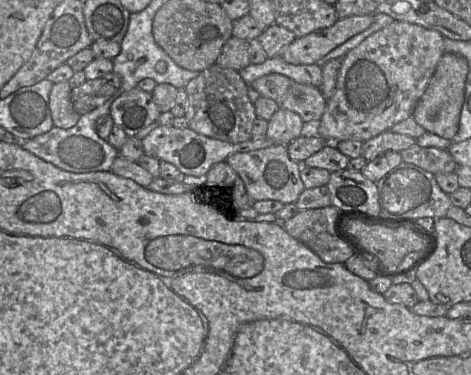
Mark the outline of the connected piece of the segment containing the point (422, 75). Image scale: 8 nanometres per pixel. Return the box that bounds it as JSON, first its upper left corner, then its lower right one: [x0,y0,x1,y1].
[318,20,445,147]

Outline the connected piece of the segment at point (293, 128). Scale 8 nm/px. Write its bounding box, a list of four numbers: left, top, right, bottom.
[266,107,304,146]

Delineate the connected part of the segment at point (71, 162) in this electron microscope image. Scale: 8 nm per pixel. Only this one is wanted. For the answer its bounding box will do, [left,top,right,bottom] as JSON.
[21,97,119,173]

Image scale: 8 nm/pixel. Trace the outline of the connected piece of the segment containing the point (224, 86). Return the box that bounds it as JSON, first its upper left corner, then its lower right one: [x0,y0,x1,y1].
[184,63,256,143]

